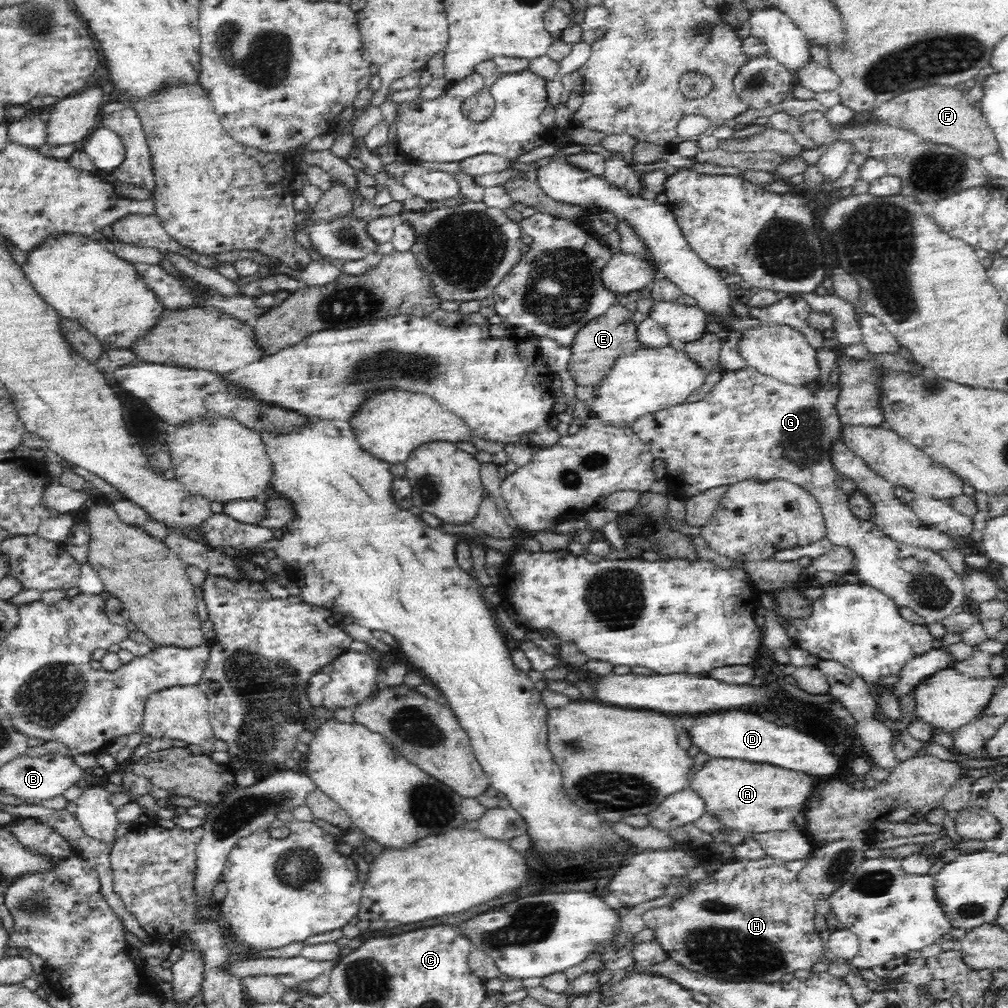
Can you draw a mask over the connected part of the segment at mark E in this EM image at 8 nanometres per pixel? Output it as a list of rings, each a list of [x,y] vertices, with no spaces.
[[[619,302],[610,305],[606,312],[583,324],[574,335],[569,346],[571,358],[568,370],[576,385],[594,386],[622,353],[634,352],[642,346],[637,339],[637,323],[632,320],[633,312]]]

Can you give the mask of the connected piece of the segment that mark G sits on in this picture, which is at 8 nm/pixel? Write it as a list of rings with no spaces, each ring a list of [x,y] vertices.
[[[742,368],[739,371],[725,371],[722,380],[718,382],[710,392],[707,392],[702,398],[692,397],[690,401],[684,401],[682,404],[677,404],[672,408],[666,408],[658,412],[651,412],[645,414],[634,421],[632,428],[638,433],[640,440],[646,443],[648,448],[653,452],[655,459],[664,461],[666,465],[666,478],[664,482],[668,485],[668,494],[678,497],[678,499],[685,500],[688,497],[699,496],[708,490],[719,488],[720,486],[728,486],[735,484],[739,480],[746,479],[758,479],[758,480],[772,480],[772,479],[784,479],[789,480],[793,484],[798,484],[801,488],[804,488],[810,495],[816,498],[818,505],[820,505],[822,514],[824,516],[824,525],[826,526],[826,538],[835,544],[836,546],[847,548],[853,554],[853,566],[852,568],[860,576],[860,580],[870,586],[877,588],[878,591],[886,594],[898,607],[905,606],[916,611],[918,616],[922,616],[926,620],[926,625],[934,624],[934,622],[942,622],[944,618],[954,613],[954,609],[963,604],[966,600],[966,594],[964,593],[964,587],[962,584],[961,576],[949,565],[947,560],[944,560],[937,552],[933,550],[920,548],[920,546],[908,545],[906,543],[898,543],[892,538],[885,536],[881,532],[876,524],[871,521],[858,521],[856,516],[852,514],[851,508],[849,507],[849,496],[846,495],[837,486],[837,474],[834,471],[830,461],[830,445],[835,438],[841,436],[841,430],[843,424],[839,419],[838,413],[834,410],[835,401],[839,393],[838,383],[829,383],[820,388],[820,390],[810,390],[806,386],[788,384],[774,378],[773,376],[766,376],[755,371],[754,368]]]

